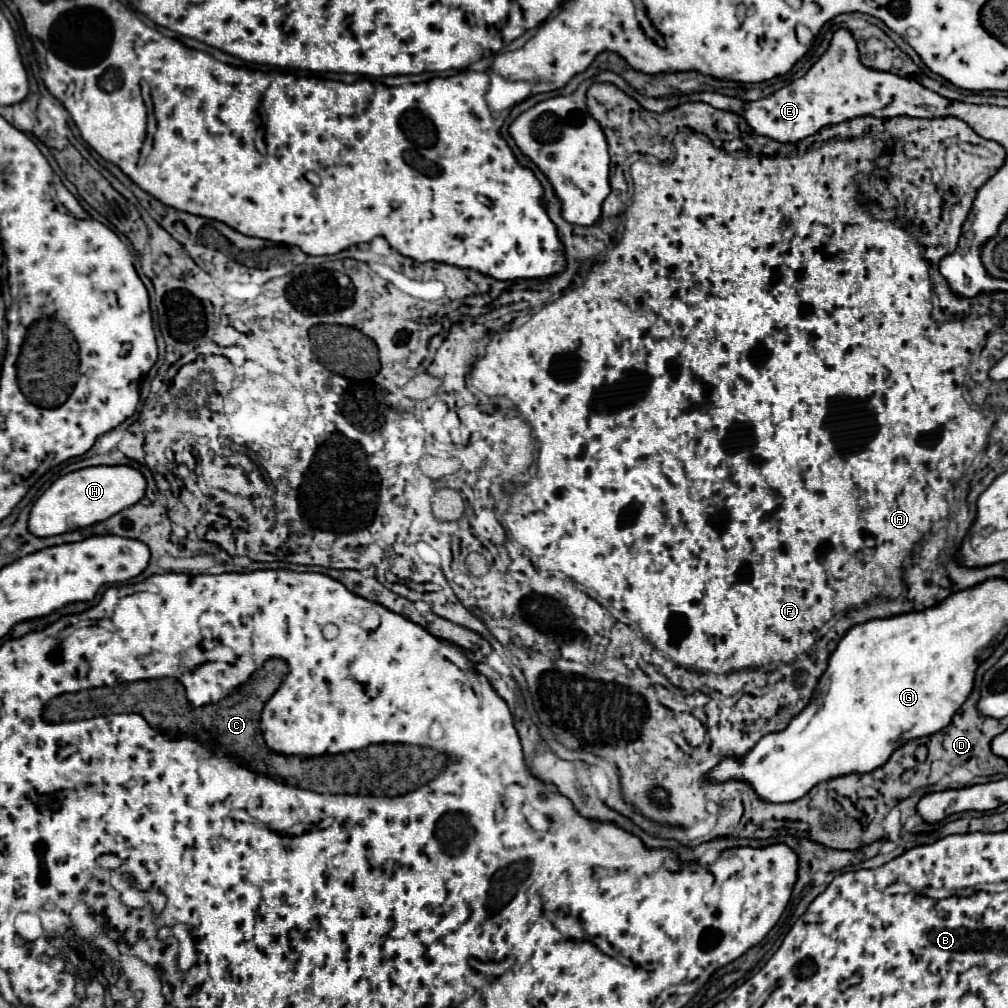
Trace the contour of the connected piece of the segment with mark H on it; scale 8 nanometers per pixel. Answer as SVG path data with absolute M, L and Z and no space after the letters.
M94 466L70 472L58 478L32 506L28 530L34 536L56 536L64 532L72 532L84 526L92 526L102 522L116 512L136 504L144 496L146 480L144 476L132 466Z

